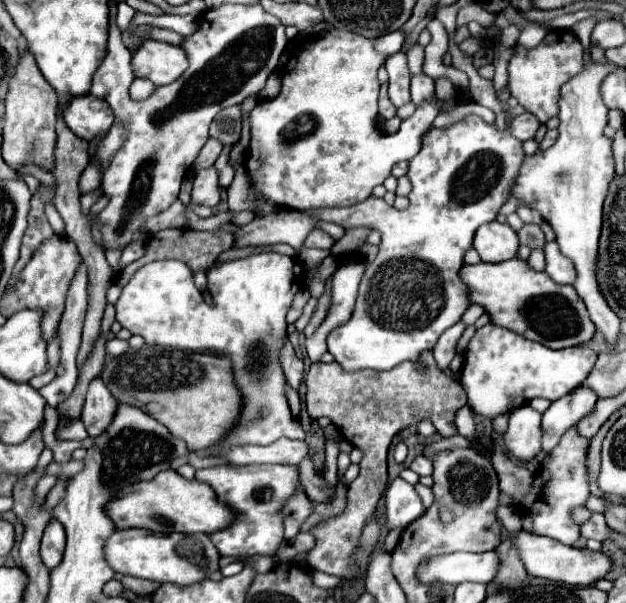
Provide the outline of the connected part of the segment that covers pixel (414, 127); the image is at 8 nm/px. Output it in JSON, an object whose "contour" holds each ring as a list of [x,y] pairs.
{"contour":[[[333,31],[325,37],[315,37],[311,41],[305,41],[289,59],[285,73],[281,77],[283,89],[275,99],[267,99],[267,101],[259,101],[255,105],[255,109],[249,113],[249,123],[251,123],[251,141],[249,141],[249,155],[245,161],[247,173],[251,177],[251,195],[257,199],[265,199],[269,203],[273,203],[275,207],[289,207],[289,209],[297,209],[297,211],[307,211],[307,209],[325,209],[332,207],[349,207],[355,205],[363,199],[367,199],[373,191],[375,185],[381,185],[389,175],[391,175],[391,167],[399,161],[411,161],[411,157],[415,157],[421,149],[421,135],[429,129],[429,125],[433,123],[433,119],[437,117],[437,109],[435,103],[427,103],[423,107],[417,107],[417,111],[402,121],[398,135],[387,135],[383,131],[379,131],[377,127],[377,95],[379,95],[379,79],[377,79],[377,69],[385,63],[385,57],[373,51],[373,41],[365,39],[363,35],[353,35],[353,33],[343,33],[343,31]]]}

